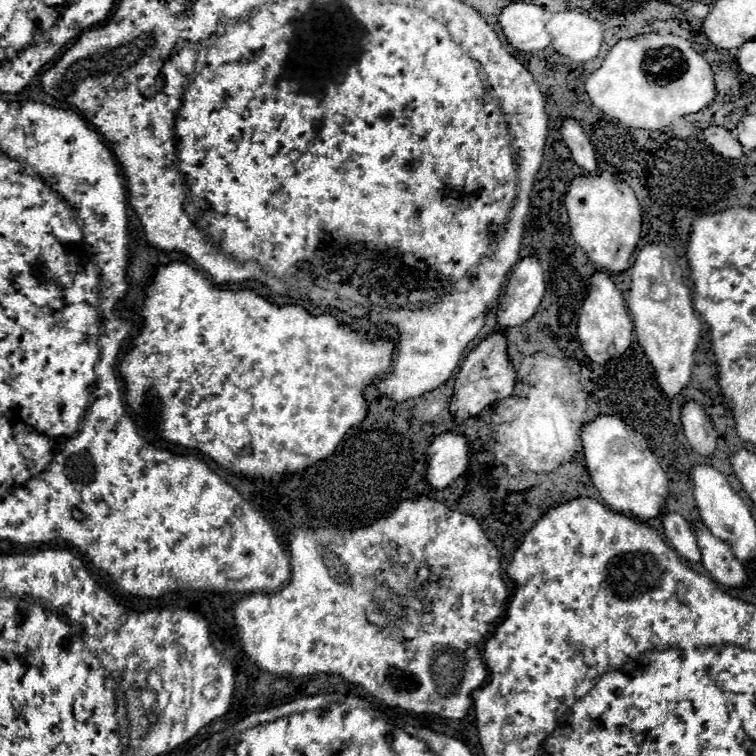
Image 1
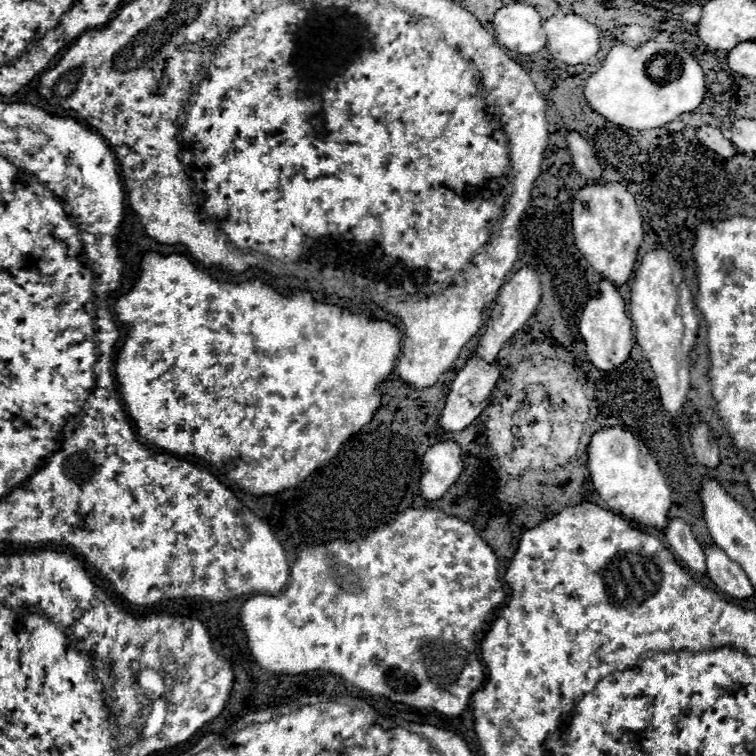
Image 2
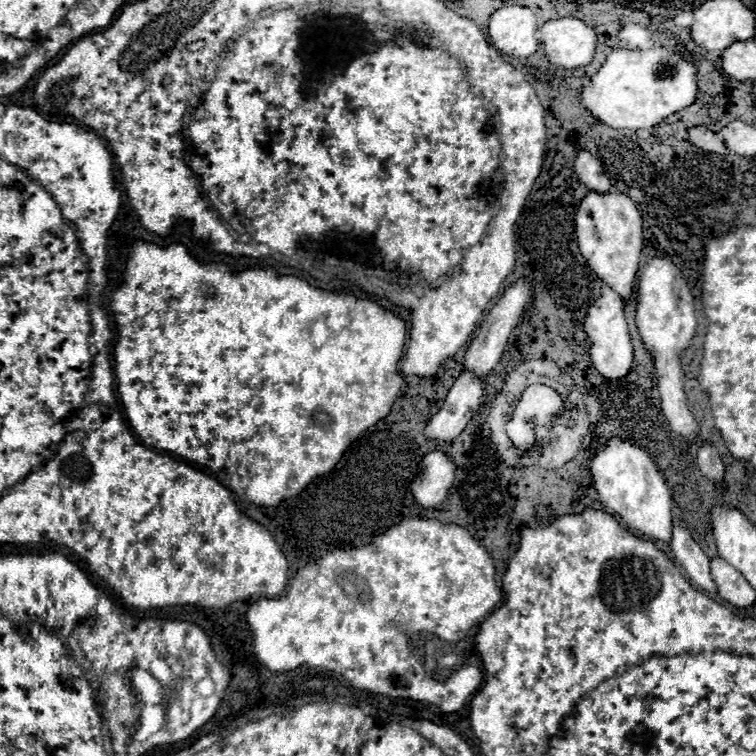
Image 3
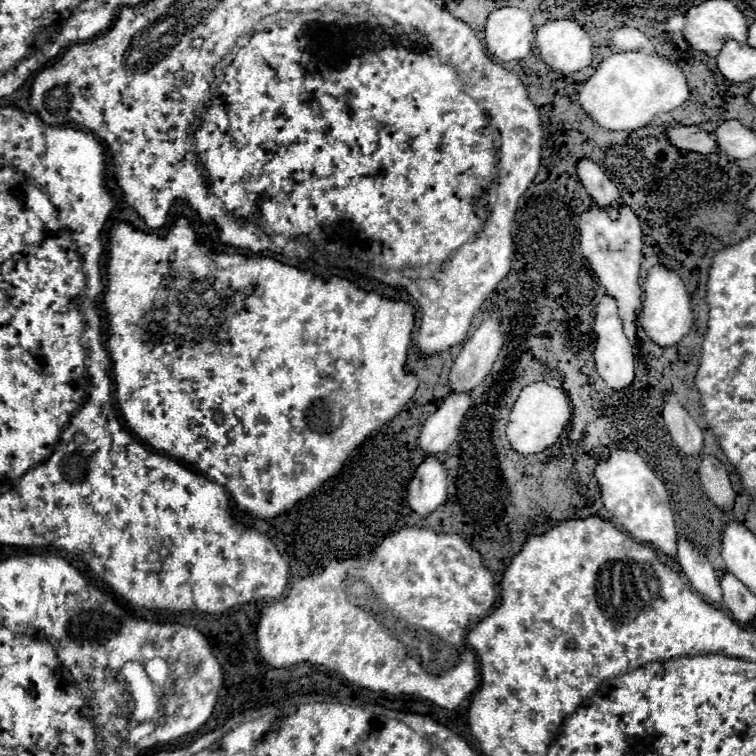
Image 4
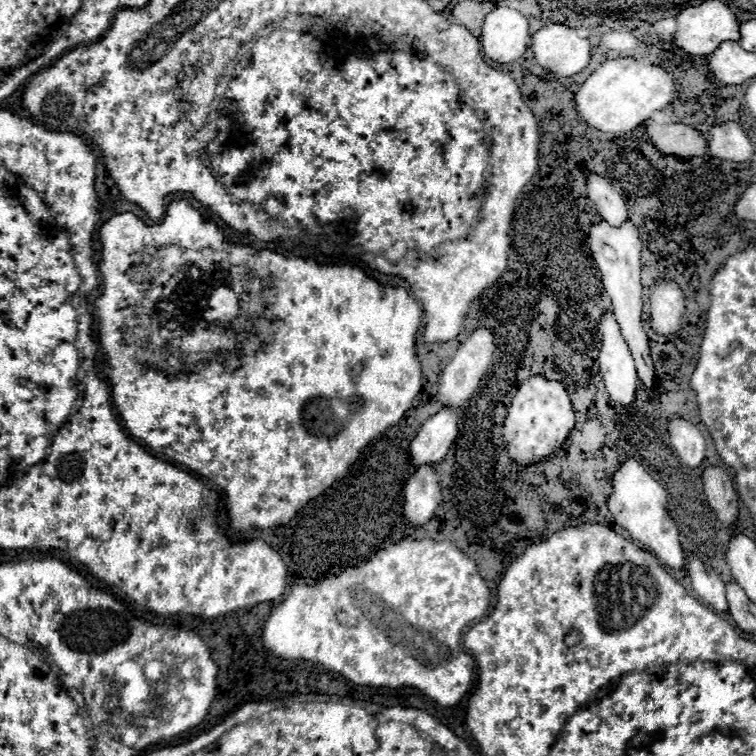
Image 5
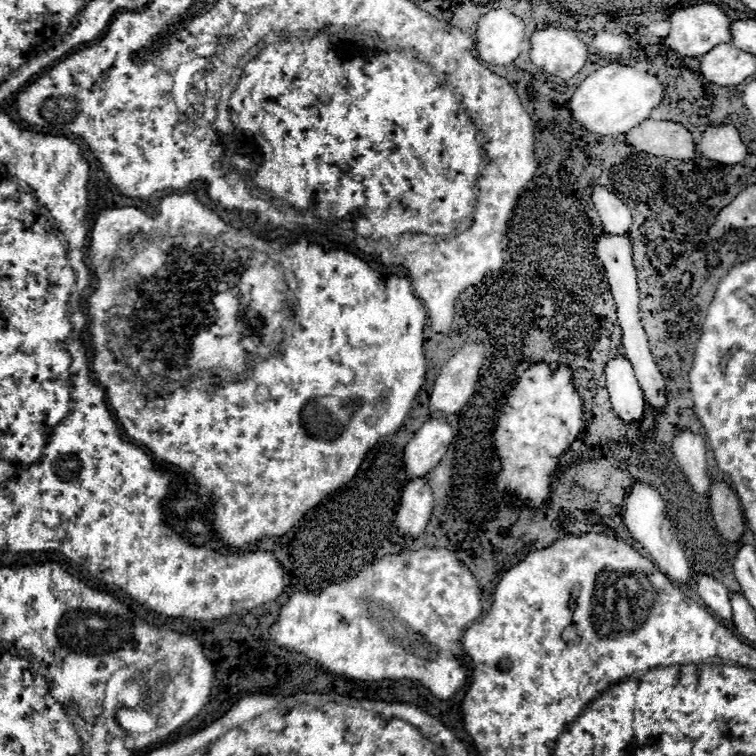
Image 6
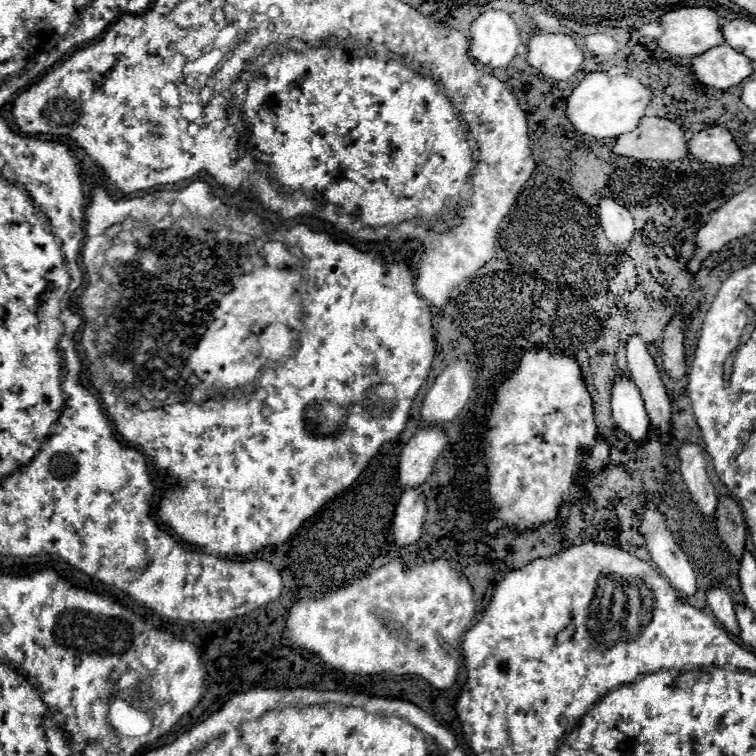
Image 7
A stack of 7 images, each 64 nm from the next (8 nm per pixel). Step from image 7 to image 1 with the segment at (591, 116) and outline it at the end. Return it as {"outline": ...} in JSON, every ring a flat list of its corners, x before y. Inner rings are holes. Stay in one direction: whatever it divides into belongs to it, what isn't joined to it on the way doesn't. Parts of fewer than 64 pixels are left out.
{"outline":[[642,34,636,40,620,40,608,56,604,58,602,66,588,76,586,80,586,94,590,96,592,104,608,114,610,118,622,122,624,126,632,128,644,128,644,130,660,130,668,124,672,124,676,118,700,112,706,108,712,98,716,96,714,90,714,78,708,62,702,54,698,54,688,40,674,36,674,34]]}

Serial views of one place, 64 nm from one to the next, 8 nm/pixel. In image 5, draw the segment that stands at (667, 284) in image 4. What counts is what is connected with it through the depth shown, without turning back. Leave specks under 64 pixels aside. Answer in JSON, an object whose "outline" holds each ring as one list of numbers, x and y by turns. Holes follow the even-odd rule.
{"outline":[[660,282,650,296,652,328,660,334,674,334,680,330,684,312,684,292,676,282]]}

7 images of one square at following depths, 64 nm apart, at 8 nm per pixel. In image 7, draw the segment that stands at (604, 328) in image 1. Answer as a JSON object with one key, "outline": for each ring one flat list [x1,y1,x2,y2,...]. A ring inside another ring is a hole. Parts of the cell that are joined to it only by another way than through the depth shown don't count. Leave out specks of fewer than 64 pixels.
{"outline":[[618,378,612,388,612,418,632,440,644,442,648,438,648,414,636,384,626,378]]}

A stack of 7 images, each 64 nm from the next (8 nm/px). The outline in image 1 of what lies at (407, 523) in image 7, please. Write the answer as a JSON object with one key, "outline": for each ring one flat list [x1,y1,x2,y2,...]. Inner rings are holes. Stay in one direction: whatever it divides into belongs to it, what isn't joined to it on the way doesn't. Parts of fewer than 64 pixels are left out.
{"outline":[[446,432,426,450,426,482,430,492,438,492,456,482,466,472,470,458,468,444,462,436]]}

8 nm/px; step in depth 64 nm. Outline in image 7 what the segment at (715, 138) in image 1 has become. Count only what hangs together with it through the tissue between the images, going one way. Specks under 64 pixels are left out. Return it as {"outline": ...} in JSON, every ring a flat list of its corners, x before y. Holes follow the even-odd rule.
{"outline":[[640,118,640,126,614,142,614,154,634,160,680,160,688,156,686,134,672,120]]}

